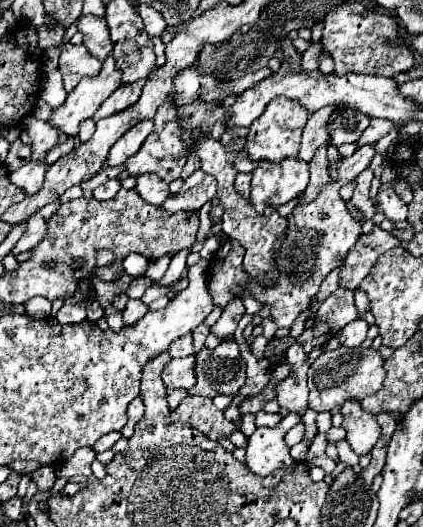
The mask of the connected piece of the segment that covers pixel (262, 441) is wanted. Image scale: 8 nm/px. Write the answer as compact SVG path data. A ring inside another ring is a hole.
M290 412L276 428L256 428L256 432L248 438L246 466L258 476L268 476L274 470L288 468L294 460L290 456L290 448L284 442L284 436L300 422L301 416Z

